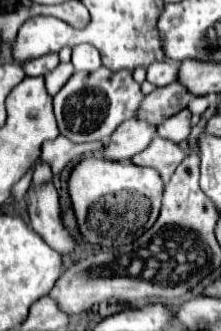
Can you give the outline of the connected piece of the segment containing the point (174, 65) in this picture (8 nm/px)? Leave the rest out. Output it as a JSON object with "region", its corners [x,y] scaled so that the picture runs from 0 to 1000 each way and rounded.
{"region":[[[692,187],[665,205],[665,242],[701,260],[756,260],[810,230],[810,187]]]}

